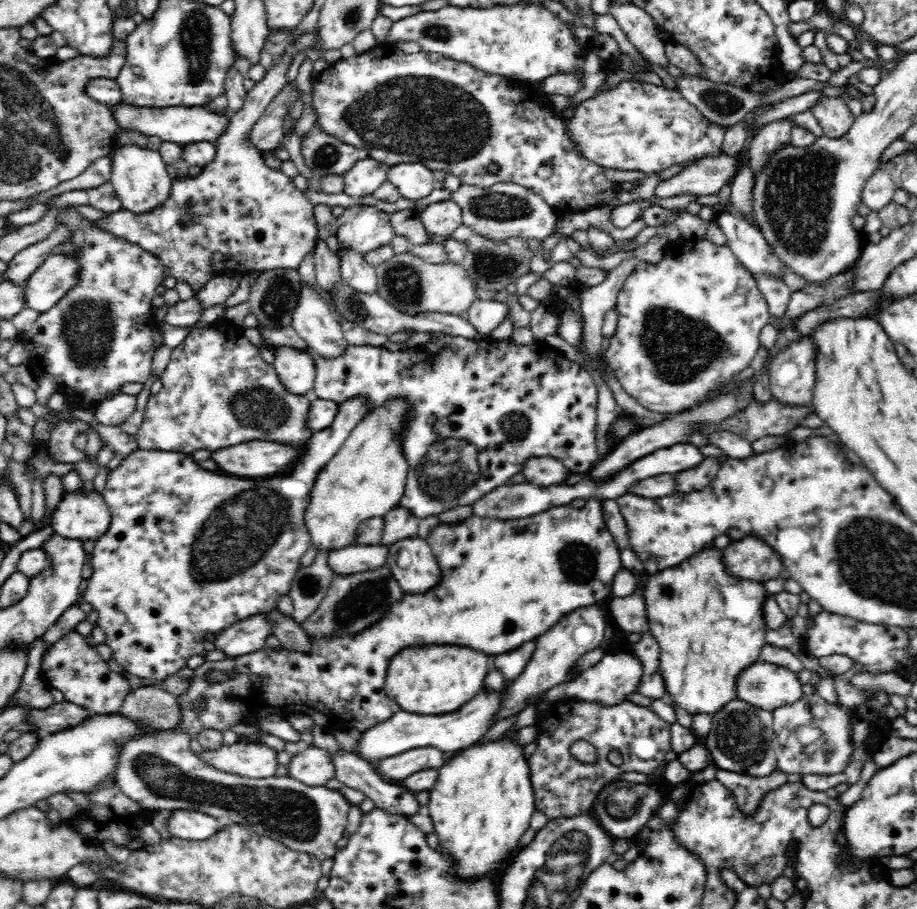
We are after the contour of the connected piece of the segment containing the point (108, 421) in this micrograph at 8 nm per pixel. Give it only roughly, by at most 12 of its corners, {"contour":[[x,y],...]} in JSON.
{"contour":[[118,393],[94,408],[95,422],[118,426],[136,408],[136,398]]}

